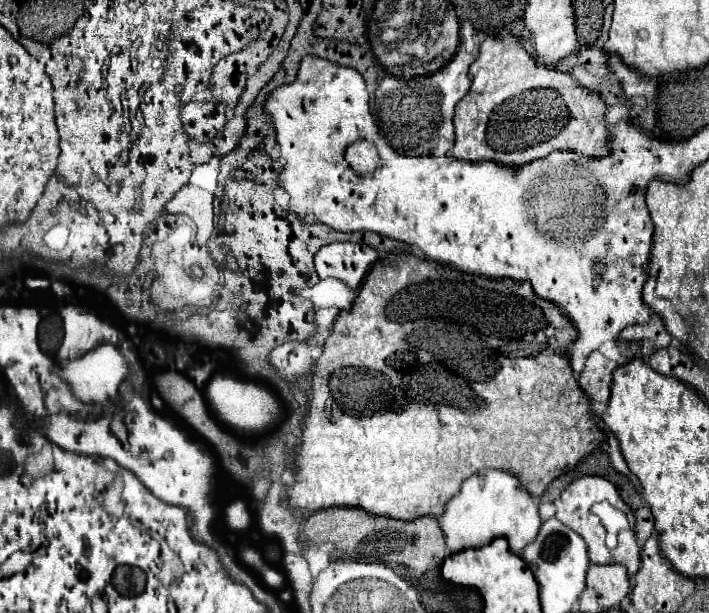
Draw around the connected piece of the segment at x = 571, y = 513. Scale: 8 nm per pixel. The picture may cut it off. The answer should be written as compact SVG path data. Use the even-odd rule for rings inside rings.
M582 476L582 478L576 478L574 482L568 484L568 488L560 494L558 500L554 500L554 506L556 506L556 518L560 522L564 522L566 526L570 526L574 532L578 532L586 546L588 546L588 558L592 564L612 564L614 562L614 556L610 554L610 550L606 548L606 542L602 540L602 526L600 526L600 520L596 516L590 514L590 508L596 504L596 502L604 502L608 500L616 510L622 510L628 514L630 522L634 522L634 512L628 504L622 502L616 486L612 482L608 482L606 478L602 476Z

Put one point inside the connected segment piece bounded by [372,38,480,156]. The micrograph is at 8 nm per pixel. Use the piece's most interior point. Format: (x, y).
(413, 115)

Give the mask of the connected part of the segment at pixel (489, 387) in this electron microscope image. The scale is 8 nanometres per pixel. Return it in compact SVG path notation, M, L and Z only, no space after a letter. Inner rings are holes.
M388 254L374 262L370 274L360 286L358 298L348 312L340 312L334 322L334 330L324 344L324 352L318 358L312 372L310 390L310 410L302 434L302 444L298 446L298 462L294 470L294 484L288 486L288 504L302 510L304 514L314 514L322 508L332 506L356 506L376 516L390 516L398 520L414 520L418 516L442 516L444 504L456 496L460 484L472 474L498 468L516 474L522 486L528 488L532 496L542 496L546 486L568 472L588 454L602 446L606 440L604 430L598 426L596 416L590 412L590 400L580 388L574 370L570 366L568 348L576 342L576 330L568 316L550 300L542 300L532 292L528 282L516 282L510 278L490 280L476 274L458 272L456 268L436 264L432 260L422 260L414 254Z

